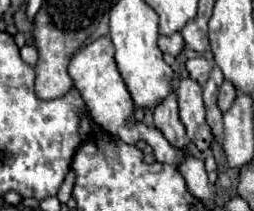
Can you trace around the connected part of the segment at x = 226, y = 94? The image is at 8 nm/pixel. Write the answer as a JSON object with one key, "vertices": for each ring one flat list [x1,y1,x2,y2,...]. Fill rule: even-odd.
{"vertices":[[223,82,223,86,219,88,219,96,217,96,217,106,219,106,219,110,221,110,221,112,227,112,227,110,231,108,235,96,237,96,235,88,233,88,229,82]]}

